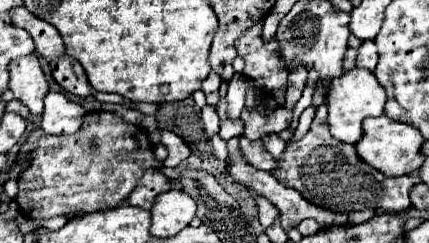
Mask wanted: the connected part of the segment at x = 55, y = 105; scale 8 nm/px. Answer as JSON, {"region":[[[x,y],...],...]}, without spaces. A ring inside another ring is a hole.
{"region":[[[49,92],[45,96],[45,108],[41,114],[41,128],[47,134],[73,134],[81,128],[85,110],[83,106],[71,102],[63,92]]]}

